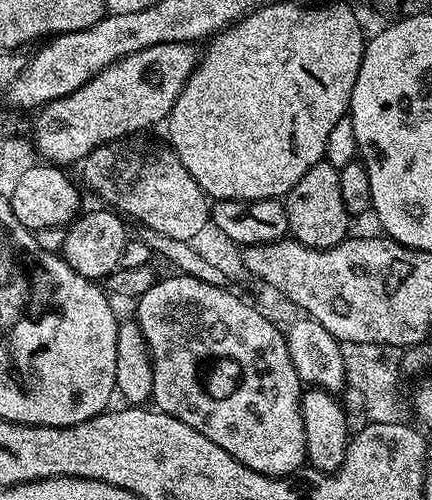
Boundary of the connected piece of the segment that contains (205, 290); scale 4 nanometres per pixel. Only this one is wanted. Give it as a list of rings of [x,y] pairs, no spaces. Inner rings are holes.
[[[173,275],[174,277],[161,276],[135,302],[136,314],[134,320],[139,325],[142,335],[148,344],[148,353],[152,357],[154,367],[154,387],[152,388],[152,401],[155,408],[166,415],[174,415],[174,419],[182,419],[186,427],[194,427],[194,431],[202,431],[206,439],[218,443],[222,451],[226,451],[238,463],[250,467],[259,473],[265,473],[267,477],[288,477],[301,464],[306,461],[306,435],[302,431],[302,415],[300,414],[300,398],[302,396],[302,382],[295,373],[294,363],[291,362],[290,352],[287,351],[287,339],[285,334],[272,321],[267,321],[252,305],[247,305],[236,293],[231,293],[231,288],[211,286],[198,278],[185,275]]]

